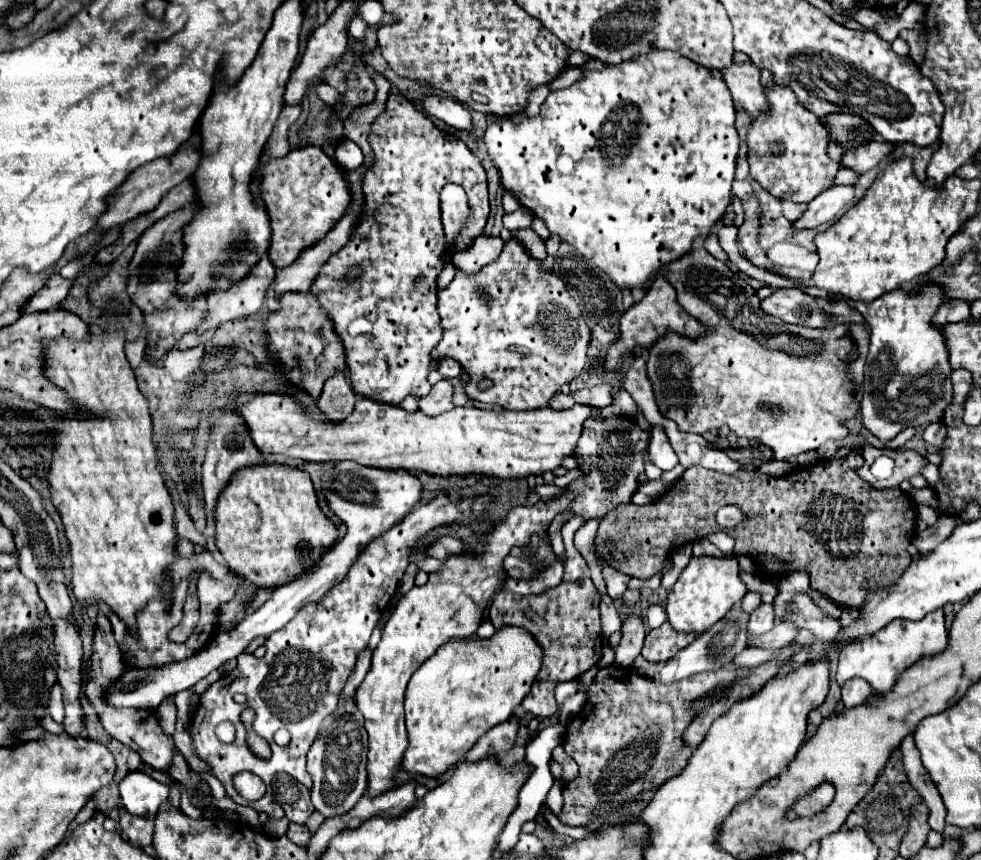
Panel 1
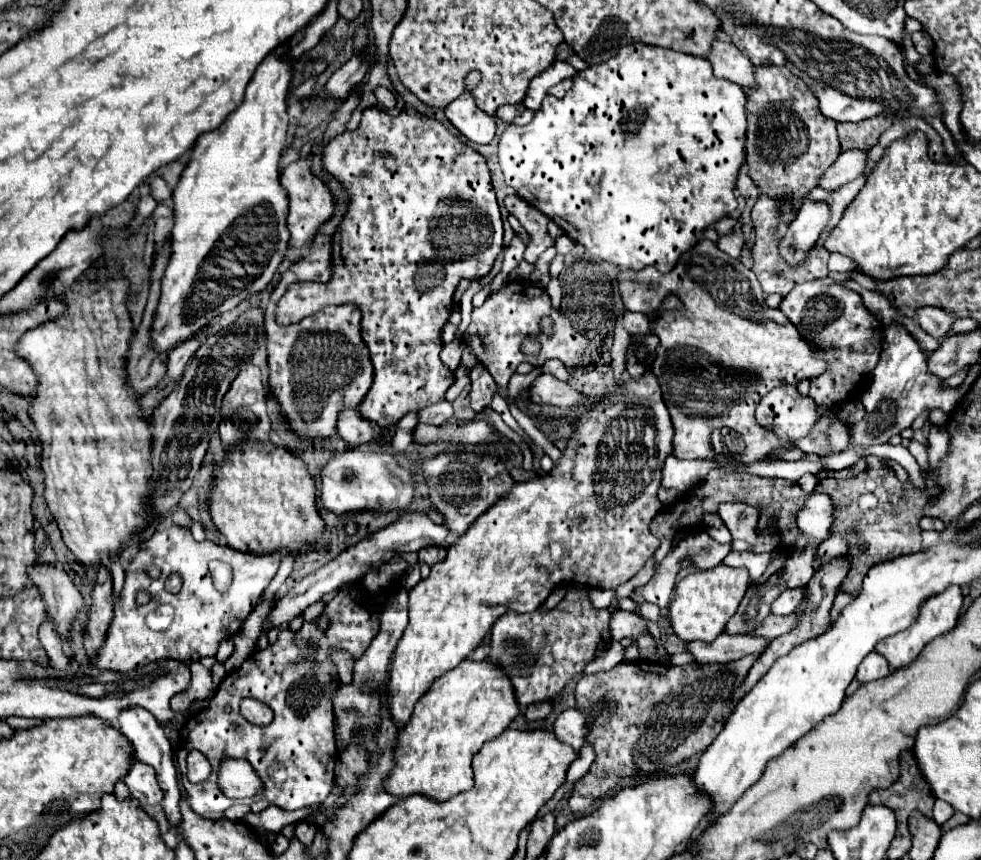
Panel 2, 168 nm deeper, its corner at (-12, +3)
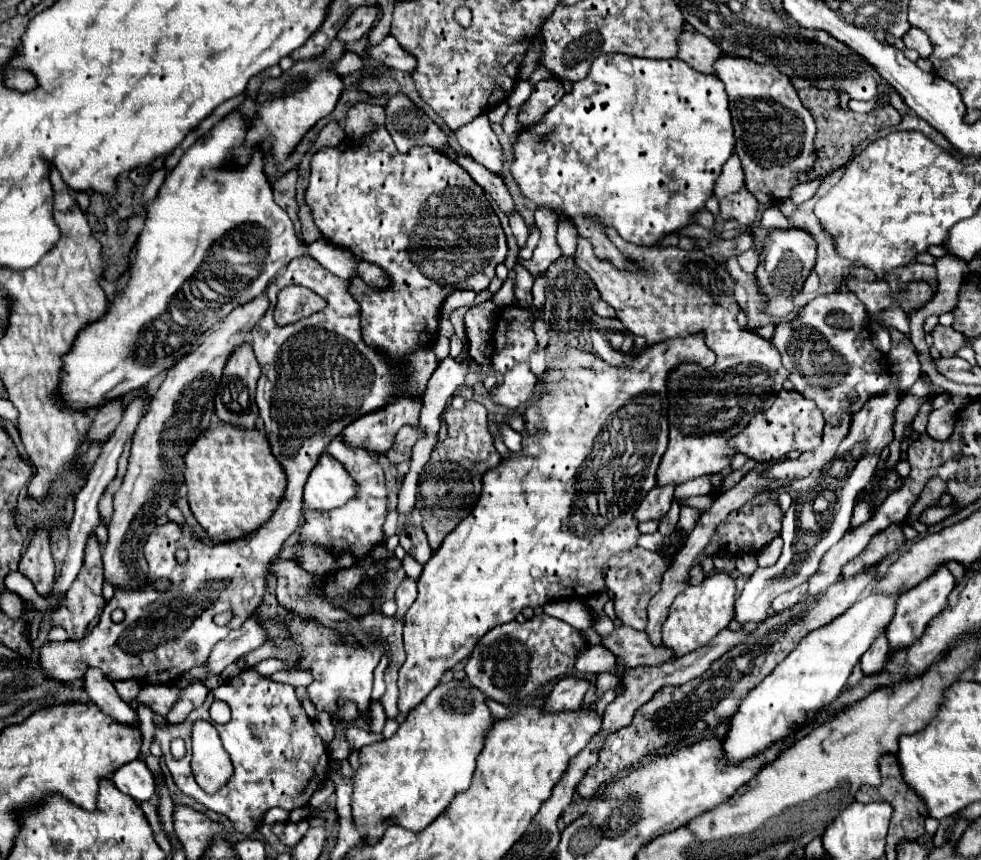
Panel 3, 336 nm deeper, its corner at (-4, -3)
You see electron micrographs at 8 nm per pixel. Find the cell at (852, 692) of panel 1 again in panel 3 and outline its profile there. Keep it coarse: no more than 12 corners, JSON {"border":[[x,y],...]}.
{"border":[[885,632],[861,656],[863,674],[879,672],[889,658]]}

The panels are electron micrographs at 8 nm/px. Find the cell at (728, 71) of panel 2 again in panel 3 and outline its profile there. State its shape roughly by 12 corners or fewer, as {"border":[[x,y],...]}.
{"border":[[681,32],[677,58],[715,74],[717,44],[699,32]]}

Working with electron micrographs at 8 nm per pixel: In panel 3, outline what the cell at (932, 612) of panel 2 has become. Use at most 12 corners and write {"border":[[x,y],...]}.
{"border":[[947,566],[897,600],[891,650],[923,636],[955,588]]}

